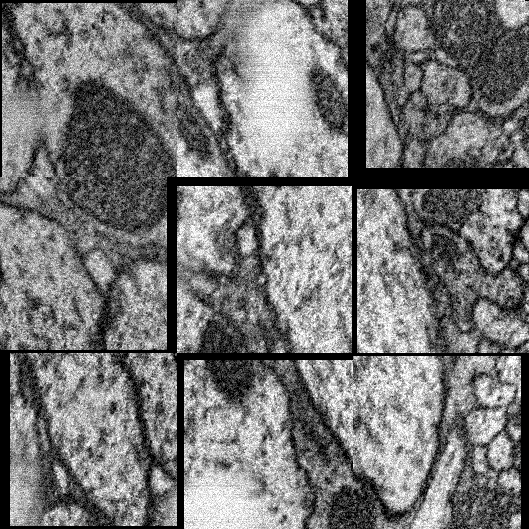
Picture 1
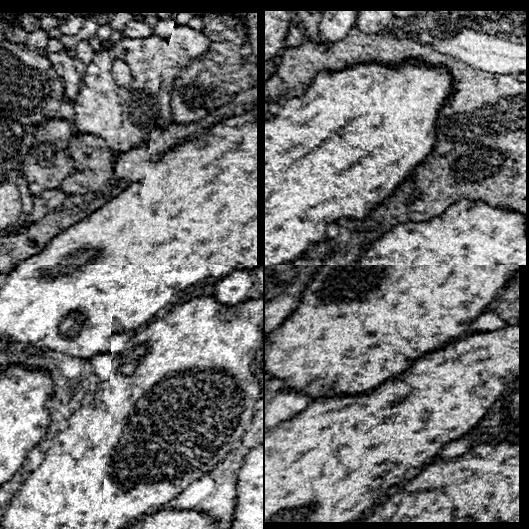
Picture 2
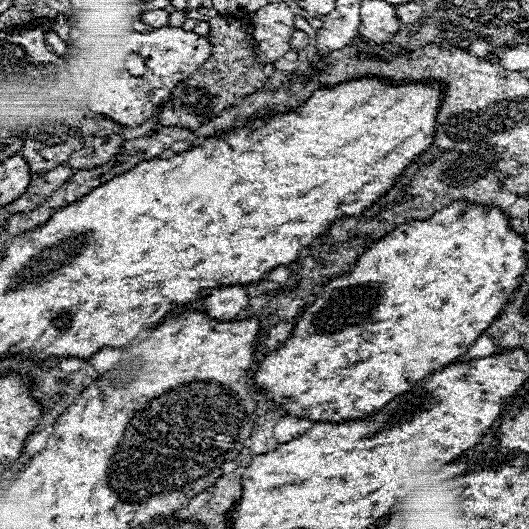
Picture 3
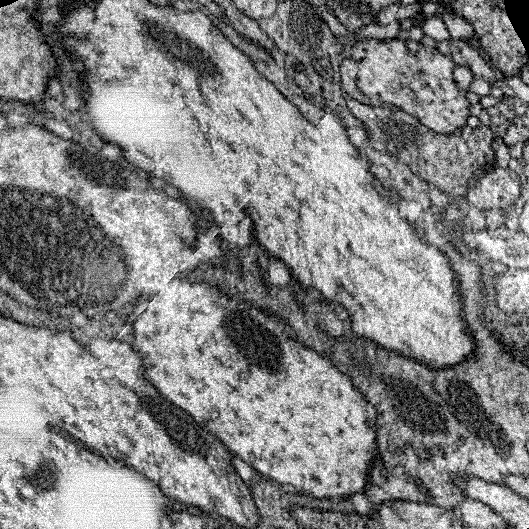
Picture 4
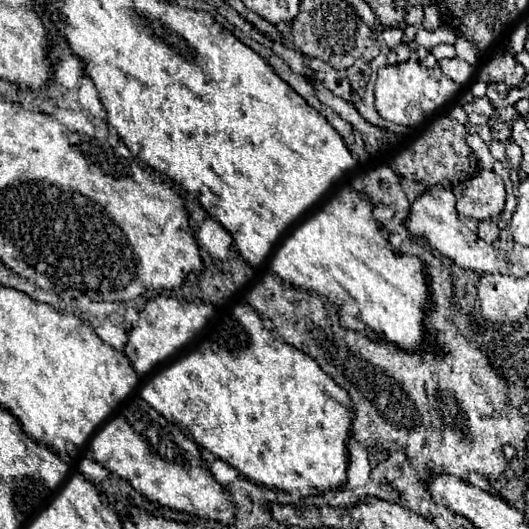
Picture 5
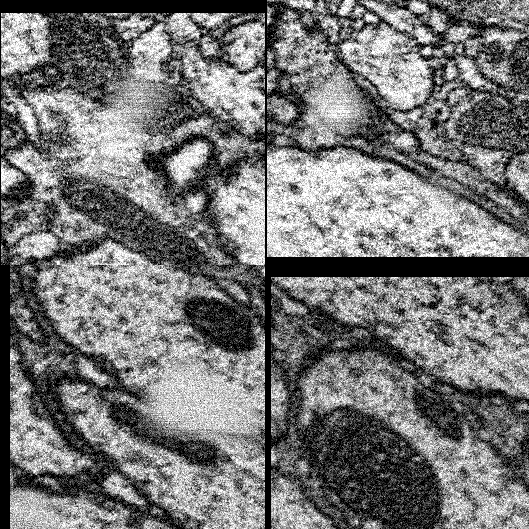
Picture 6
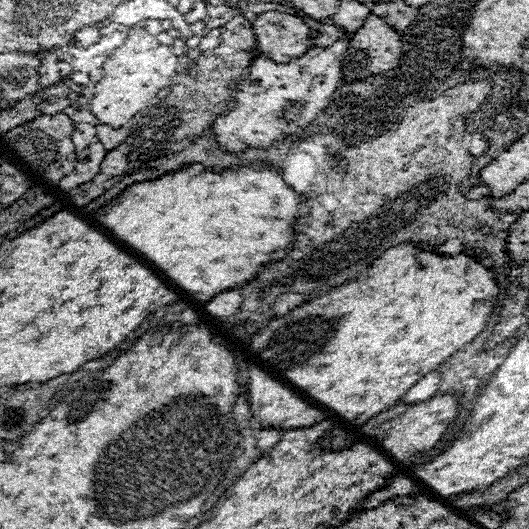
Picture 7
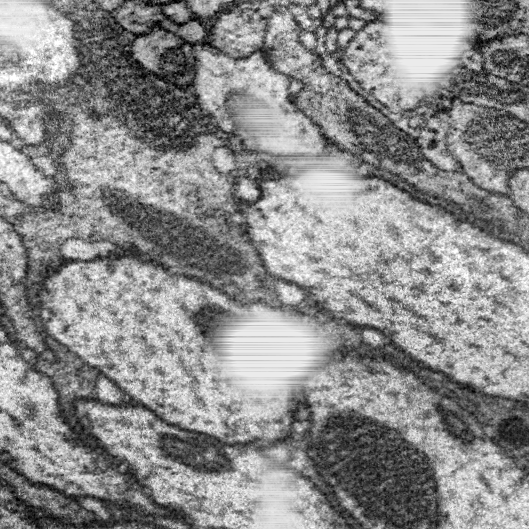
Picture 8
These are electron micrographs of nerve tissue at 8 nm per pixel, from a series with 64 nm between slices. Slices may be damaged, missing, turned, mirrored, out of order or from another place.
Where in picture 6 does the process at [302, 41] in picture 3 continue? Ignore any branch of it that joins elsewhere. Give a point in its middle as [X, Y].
[211, 47]

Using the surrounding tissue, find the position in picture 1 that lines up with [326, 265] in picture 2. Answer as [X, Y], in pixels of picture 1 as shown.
[236, 328]

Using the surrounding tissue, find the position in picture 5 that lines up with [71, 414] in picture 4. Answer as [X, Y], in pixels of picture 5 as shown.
[73, 438]

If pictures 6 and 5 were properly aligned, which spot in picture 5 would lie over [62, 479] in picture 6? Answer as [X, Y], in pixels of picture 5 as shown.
[116, 521]

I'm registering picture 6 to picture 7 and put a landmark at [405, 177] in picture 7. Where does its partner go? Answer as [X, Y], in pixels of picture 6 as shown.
[118, 184]

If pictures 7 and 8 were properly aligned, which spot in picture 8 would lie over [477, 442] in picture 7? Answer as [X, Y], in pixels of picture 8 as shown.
[41, 437]

